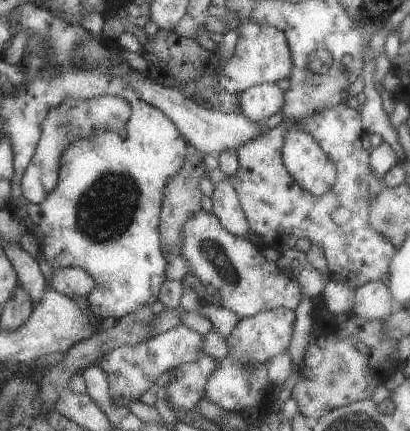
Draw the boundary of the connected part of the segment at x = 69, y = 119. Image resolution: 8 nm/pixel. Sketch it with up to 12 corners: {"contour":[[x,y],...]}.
{"contour":[[110,94],[65,98],[40,121],[19,189],[39,203],[66,146],[123,134],[130,107]]}

